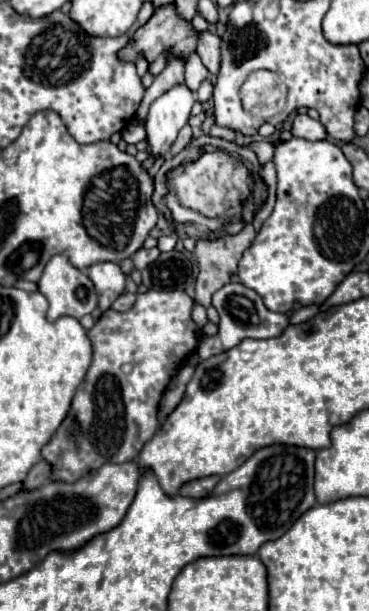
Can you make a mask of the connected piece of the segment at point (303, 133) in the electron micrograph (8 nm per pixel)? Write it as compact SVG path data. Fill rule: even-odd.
M298 114L292 124L292 134L296 138L306 138L306 140L326 140L326 128L322 126L320 120L310 118L308 114Z

